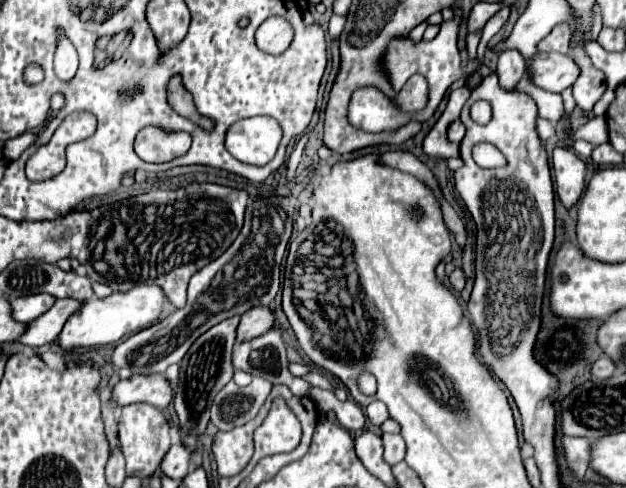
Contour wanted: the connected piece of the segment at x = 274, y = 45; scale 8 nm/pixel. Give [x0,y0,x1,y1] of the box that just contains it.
[255,16,293,54]

